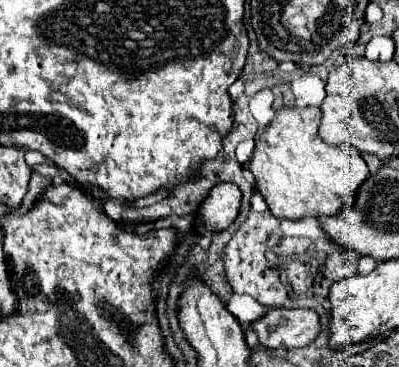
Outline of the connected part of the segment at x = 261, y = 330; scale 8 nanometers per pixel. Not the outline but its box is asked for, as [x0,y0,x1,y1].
[250,308,320,348]

